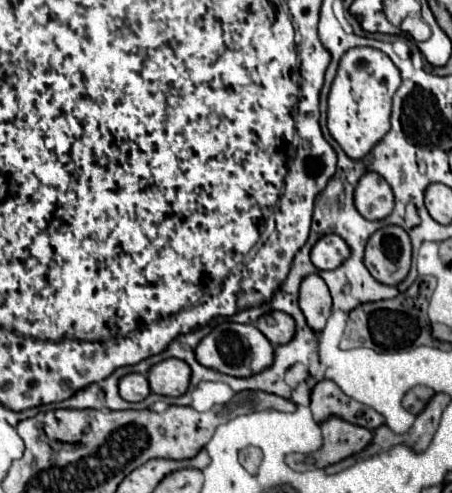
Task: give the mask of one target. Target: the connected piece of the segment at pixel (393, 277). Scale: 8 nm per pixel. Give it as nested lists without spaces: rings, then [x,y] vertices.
[[[382,227],[378,229],[364,253],[364,265],[370,275],[384,285],[398,285],[410,271],[412,245],[410,237],[402,227]]]

